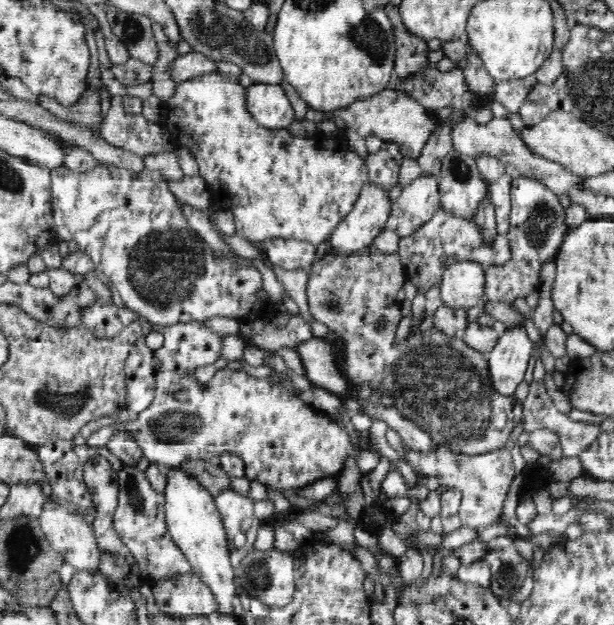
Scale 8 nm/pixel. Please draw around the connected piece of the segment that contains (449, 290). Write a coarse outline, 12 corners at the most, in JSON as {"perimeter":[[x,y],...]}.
{"perimeter":[[449,265],[440,281],[442,303],[473,307],[485,296],[485,265]]}

